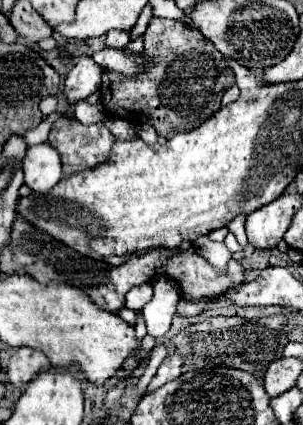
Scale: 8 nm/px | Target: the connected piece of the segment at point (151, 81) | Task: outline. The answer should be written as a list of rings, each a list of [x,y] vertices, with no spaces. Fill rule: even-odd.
[[[152,19],[144,33],[144,55],[150,65],[134,77],[118,71],[102,73],[104,109],[136,125],[150,123],[158,135],[172,139],[180,131],[192,131],[220,109],[220,99],[236,83],[224,55],[198,29],[174,19]]]

